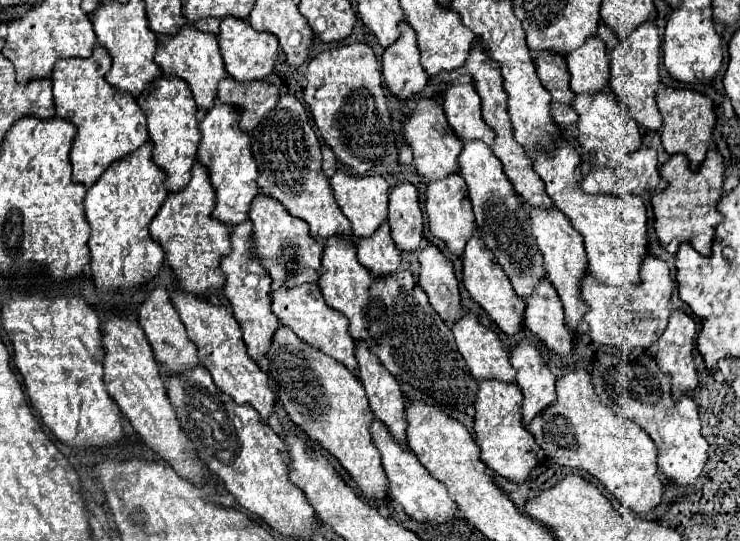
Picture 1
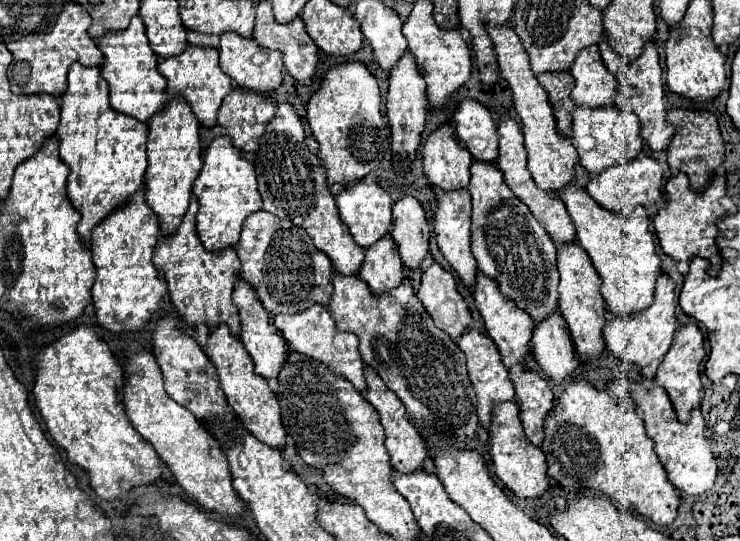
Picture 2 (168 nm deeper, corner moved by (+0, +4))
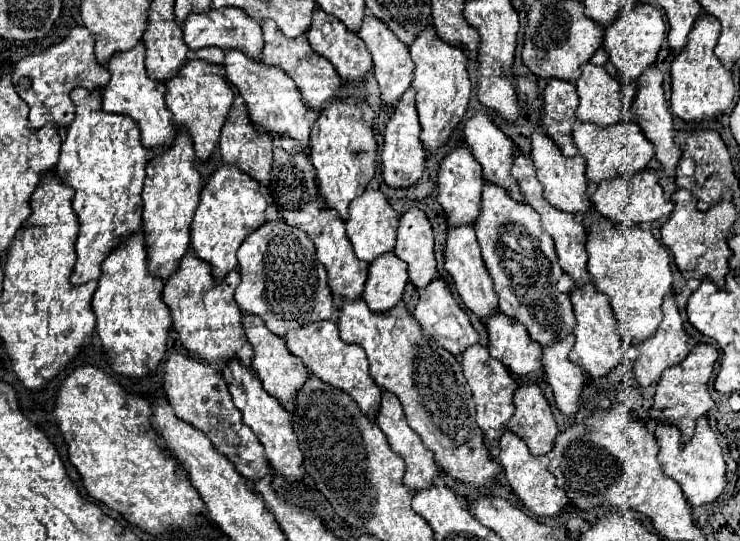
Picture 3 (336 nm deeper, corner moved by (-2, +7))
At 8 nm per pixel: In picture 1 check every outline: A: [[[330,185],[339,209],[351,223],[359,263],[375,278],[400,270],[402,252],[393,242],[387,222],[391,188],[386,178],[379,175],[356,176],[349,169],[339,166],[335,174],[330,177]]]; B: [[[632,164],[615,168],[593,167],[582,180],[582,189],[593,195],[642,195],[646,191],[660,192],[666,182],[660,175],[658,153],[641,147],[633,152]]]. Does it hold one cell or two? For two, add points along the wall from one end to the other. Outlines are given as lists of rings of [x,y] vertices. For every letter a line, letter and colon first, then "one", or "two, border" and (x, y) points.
A: two, border (386, 221), (369, 236), (356, 238)
B: one

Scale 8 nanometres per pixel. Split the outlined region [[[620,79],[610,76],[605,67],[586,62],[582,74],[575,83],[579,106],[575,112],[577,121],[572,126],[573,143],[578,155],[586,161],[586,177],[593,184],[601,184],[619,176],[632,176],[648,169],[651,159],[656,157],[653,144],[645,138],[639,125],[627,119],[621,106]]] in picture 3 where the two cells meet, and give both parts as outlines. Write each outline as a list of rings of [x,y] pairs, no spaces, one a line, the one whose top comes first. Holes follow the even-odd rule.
[[[586,62],[582,66],[581,77],[575,83],[579,97],[579,106],[575,112],[577,121],[591,122],[596,126],[607,128],[608,126],[627,120],[625,112],[623,112],[623,106],[621,106],[621,85],[620,79],[610,76],[606,72],[605,67]]]
[[[631,119],[607,128],[591,122],[576,121],[572,126],[572,138],[578,155],[585,158],[586,177],[597,185],[619,176],[631,179],[638,172],[648,169],[651,159],[656,157],[653,144],[645,138],[639,125]]]

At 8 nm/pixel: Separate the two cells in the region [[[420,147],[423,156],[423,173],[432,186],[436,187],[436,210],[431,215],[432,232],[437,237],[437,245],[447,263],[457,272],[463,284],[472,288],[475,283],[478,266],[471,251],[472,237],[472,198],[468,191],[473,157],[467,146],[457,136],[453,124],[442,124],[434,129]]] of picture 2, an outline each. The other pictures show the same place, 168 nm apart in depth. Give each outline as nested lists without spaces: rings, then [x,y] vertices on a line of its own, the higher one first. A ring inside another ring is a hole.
[[[442,124],[434,129],[420,147],[423,173],[436,189],[468,188],[473,157],[457,136],[453,124]]]
[[[468,188],[443,190],[436,189],[436,210],[431,215],[432,232],[437,237],[437,245],[447,263],[457,272],[463,284],[472,288],[475,283],[478,266],[471,251],[472,237],[472,198]]]

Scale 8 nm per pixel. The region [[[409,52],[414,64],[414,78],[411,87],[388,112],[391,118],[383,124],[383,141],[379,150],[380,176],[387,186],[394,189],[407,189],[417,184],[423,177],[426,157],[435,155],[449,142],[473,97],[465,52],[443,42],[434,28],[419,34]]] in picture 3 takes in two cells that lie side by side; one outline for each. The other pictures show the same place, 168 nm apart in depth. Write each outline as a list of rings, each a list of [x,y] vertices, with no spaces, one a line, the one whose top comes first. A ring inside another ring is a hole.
[[[434,28],[425,29],[409,47],[411,61],[414,64],[414,78],[411,87],[416,93],[416,113],[421,125],[419,140],[426,155],[435,155],[445,146],[451,134],[467,112],[473,97],[468,71],[468,58],[465,52],[454,48],[437,37]]]
[[[410,87],[403,93],[397,105],[389,110],[389,122],[384,123],[384,134],[379,150],[379,160],[382,163],[381,177],[387,186],[394,189],[407,189],[417,184],[425,171],[426,151],[419,140],[421,125],[416,113],[416,93]]]

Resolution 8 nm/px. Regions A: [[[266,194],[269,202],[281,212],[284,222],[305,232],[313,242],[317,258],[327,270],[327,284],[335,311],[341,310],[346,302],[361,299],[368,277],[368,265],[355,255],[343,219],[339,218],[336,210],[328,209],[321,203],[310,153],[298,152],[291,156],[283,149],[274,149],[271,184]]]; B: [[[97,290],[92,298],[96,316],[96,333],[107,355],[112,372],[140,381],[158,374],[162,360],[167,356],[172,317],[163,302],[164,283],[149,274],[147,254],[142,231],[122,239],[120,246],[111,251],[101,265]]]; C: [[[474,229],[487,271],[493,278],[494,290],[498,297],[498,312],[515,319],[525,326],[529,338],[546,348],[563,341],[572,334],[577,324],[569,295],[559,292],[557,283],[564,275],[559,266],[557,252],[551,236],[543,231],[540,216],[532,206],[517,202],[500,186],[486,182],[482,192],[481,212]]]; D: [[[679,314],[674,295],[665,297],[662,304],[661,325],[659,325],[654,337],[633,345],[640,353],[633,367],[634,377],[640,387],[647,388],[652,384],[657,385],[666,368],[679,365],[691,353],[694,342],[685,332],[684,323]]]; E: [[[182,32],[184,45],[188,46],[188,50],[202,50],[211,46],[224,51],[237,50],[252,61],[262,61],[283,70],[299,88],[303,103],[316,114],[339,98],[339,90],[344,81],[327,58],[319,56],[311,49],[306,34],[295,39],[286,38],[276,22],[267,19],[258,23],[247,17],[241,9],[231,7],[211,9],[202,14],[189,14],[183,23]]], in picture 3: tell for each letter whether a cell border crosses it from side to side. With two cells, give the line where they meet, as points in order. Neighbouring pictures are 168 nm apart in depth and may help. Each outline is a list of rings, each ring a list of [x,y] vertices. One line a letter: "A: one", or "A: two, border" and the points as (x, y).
A: one
B: one
C: one
D: one
E: two, border (260, 23), (264, 41), (260, 53), (261, 60)

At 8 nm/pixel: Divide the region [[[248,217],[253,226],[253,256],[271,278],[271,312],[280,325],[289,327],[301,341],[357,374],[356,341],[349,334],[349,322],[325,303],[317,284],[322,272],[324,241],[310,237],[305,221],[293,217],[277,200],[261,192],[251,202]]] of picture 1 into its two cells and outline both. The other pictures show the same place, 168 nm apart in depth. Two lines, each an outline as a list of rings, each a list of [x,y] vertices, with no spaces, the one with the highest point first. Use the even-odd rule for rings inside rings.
[[[261,192],[251,202],[248,217],[253,226],[253,256],[259,259],[271,278],[271,295],[284,286],[290,288],[318,282],[325,243],[310,237],[309,225],[305,221],[293,217],[277,200]]]
[[[317,283],[281,287],[272,293],[271,312],[279,319],[280,325],[289,327],[301,341],[321,353],[345,365],[351,373],[357,374],[356,341],[349,334],[349,322],[343,314],[331,309],[321,296]]]

